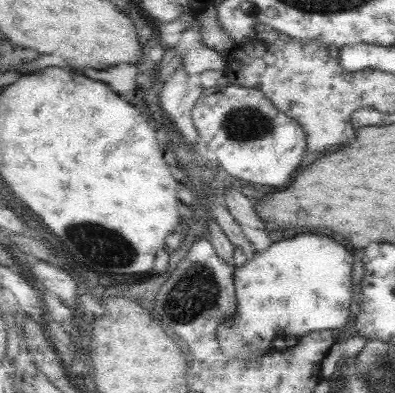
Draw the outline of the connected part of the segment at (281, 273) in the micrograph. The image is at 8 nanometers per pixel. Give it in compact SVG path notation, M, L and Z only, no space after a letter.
M297 234L289 240L279 240L269 248L254 253L241 267L233 270L235 314L231 321L218 326L217 341L225 358L259 358L271 348L275 338L299 338L323 330L340 330L350 326L349 302L355 299L351 285L353 256L349 250L327 236Z

